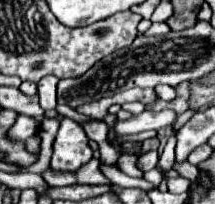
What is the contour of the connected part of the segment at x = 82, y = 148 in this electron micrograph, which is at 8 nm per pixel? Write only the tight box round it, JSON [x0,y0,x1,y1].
[50,118,92,172]

